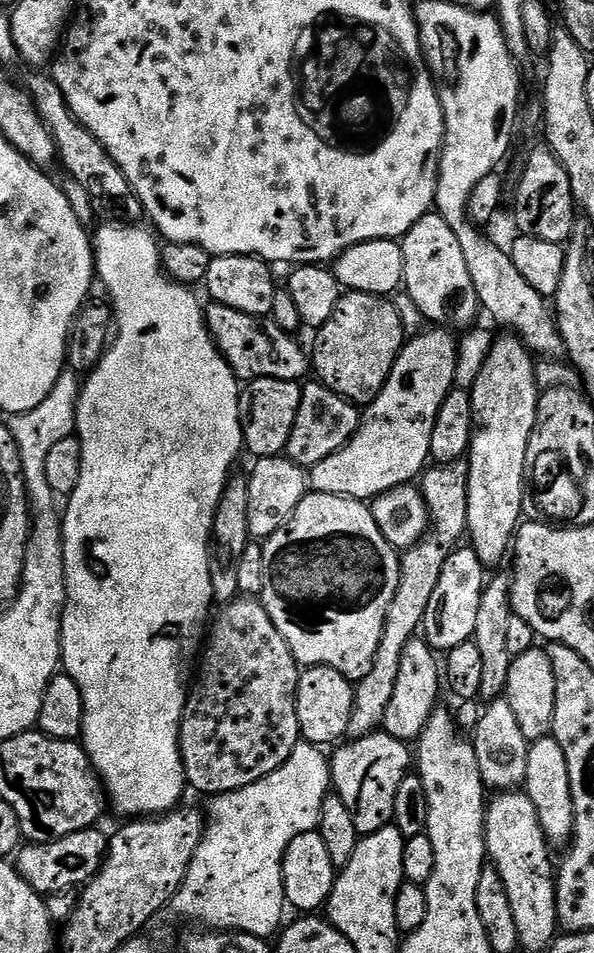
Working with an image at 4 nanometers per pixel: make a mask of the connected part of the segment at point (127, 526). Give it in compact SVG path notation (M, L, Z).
M104 222L97 232L94 232L94 272L104 283L104 288L108 291L108 296L112 299L110 303L110 311L114 317L114 335L111 337L110 343L104 350L104 357L96 364L91 372L87 373L86 379L83 381L80 389L80 396L76 399L76 430L75 437L79 440L82 446L82 474L78 474L78 486L74 486L72 495L67 497L66 504L68 509L62 515L62 539L64 542L64 589L66 590L66 598L64 599L64 617L60 623L60 658L62 668L66 675L76 684L82 696L84 703L84 731L82 733L82 747L85 754L88 756L88 762L92 766L93 772L96 773L103 791L106 793L107 799L110 801L110 808L117 812L120 816L128 816L124 818L147 818L150 816L159 816L165 812L172 811L181 803L180 800L184 796L184 788L186 789L186 781L184 779L184 763L180 757L180 719L184 713L184 703L188 700L190 691L190 672L188 676L188 663L193 663L194 657L201 651L202 641L206 636L206 625L210 620L210 613L214 608L212 598L212 587L210 586L210 566L208 565L208 546L212 539L212 523L216 517L218 510L218 502L224 488L228 485L230 477L233 475L232 467L236 464L236 459L239 458L240 452L245 451L244 446L244 431L240 425L240 393L242 391L241 381L237 380L235 374L230 370L230 366L222 358L222 354L216 348L216 344L212 341L212 336L208 333L207 325L204 323L205 305L200 304L200 300L195 296L193 289L186 284L178 284L175 281L170 281L167 278L167 273L163 270L163 265L160 262L161 245L156 244L157 237L153 235L147 227L139 228L136 222Z

